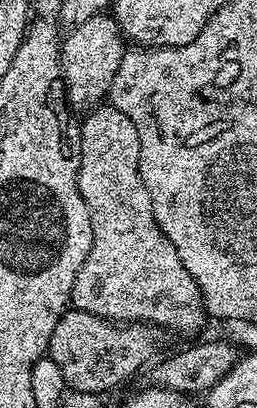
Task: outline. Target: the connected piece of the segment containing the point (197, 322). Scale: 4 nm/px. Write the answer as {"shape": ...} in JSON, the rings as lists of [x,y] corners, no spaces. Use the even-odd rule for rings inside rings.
{"shape":[[[113,106],[91,108],[83,116],[86,117],[82,120],[76,141],[78,189],[92,222],[92,250],[88,250],[88,258],[84,258],[84,266],[80,266],[80,274],[76,274],[74,288],[70,291],[73,307],[111,322],[148,324],[179,332],[182,336],[196,335],[208,321],[208,313],[200,286],[196,286],[188,270],[184,270],[184,262],[180,262],[176,246],[168,242],[156,222],[152,198],[148,198],[148,190],[140,178],[140,134],[136,134],[132,118],[128,118],[128,114],[120,114],[120,110]]]}

